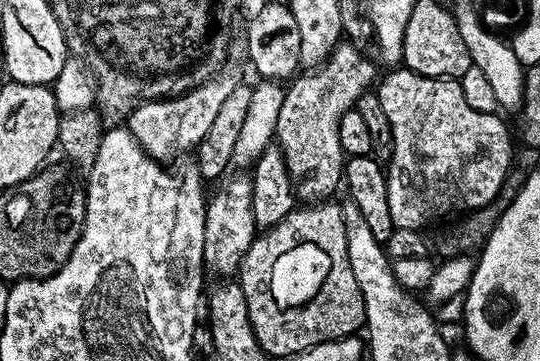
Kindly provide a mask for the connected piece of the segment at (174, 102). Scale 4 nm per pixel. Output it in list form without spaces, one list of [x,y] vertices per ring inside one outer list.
[[[232,62],[221,65],[219,71],[199,87],[167,100],[148,100],[134,108],[127,118],[127,127],[131,135],[139,142],[144,152],[158,162],[177,160],[180,156],[192,153],[201,144],[201,140],[211,130],[223,102],[231,95],[231,90],[243,82],[241,68]]]

